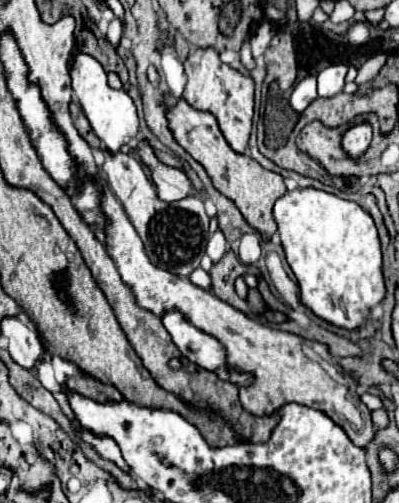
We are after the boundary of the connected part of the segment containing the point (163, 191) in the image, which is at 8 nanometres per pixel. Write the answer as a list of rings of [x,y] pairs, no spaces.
[[[148,140],[138,142],[136,154],[140,156],[142,164],[150,170],[150,176],[152,176],[152,182],[154,182],[154,188],[156,188],[156,194],[160,200],[174,202],[174,200],[182,200],[182,198],[192,196],[194,184],[186,176],[186,172],[160,162],[156,158],[152,146],[148,144]]]

